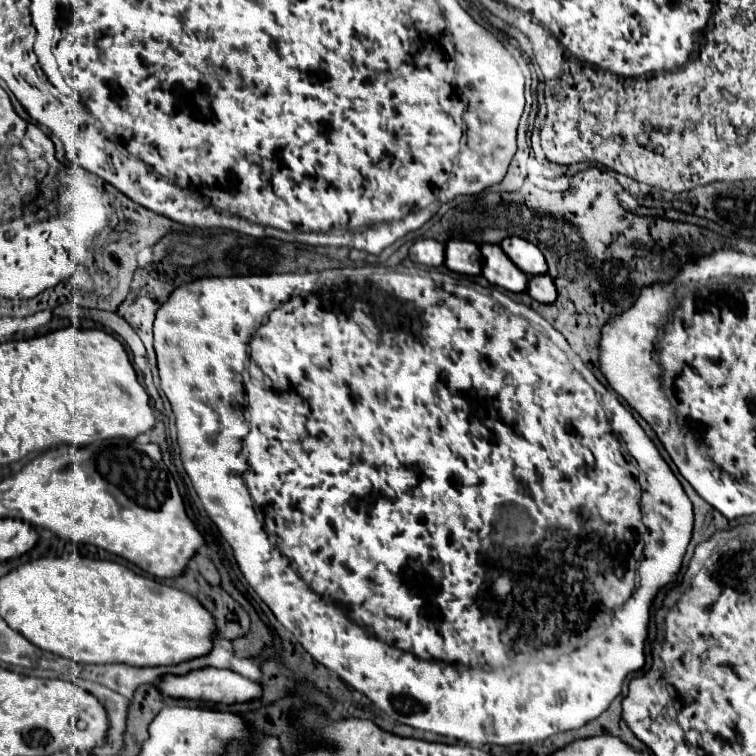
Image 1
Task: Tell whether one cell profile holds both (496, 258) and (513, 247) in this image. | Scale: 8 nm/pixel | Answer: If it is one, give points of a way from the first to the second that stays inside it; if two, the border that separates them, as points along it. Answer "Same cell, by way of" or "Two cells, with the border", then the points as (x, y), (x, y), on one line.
Two cells, with the border (499, 245), (503, 252), (513, 261), (513, 264), (518, 266), (528, 277)

